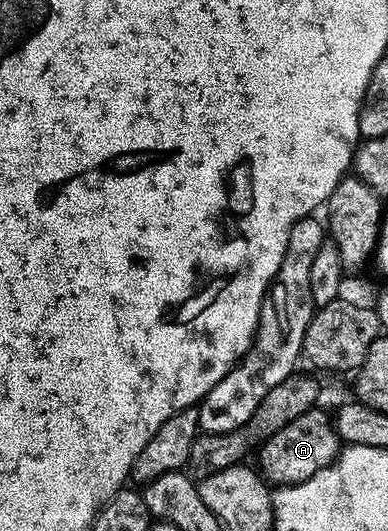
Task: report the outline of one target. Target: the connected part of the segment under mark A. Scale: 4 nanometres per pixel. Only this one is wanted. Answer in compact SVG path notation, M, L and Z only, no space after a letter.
M318 409L307 411L287 425L283 425L279 433L264 440L263 447L265 452L261 455L259 471L273 485L292 485L307 481L315 477L319 469L330 467L343 450L341 438L337 435L330 412L328 415L327 412Z

